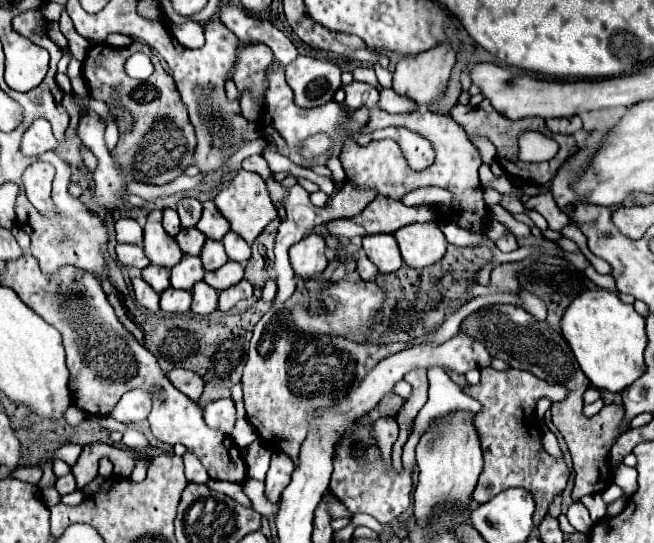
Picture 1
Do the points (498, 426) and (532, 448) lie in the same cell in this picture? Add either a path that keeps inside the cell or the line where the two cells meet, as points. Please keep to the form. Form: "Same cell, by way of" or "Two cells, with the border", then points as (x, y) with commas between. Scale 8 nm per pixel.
Same cell, by way of (516, 433)

